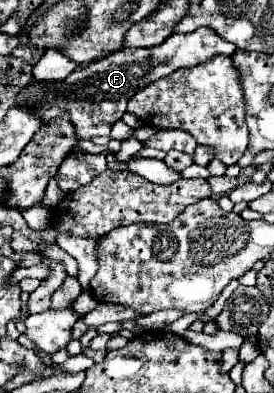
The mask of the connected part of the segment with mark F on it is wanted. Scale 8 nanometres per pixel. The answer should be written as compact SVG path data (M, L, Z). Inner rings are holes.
M200 27L192 33L174 33L162 45L156 47L124 47L116 53L110 53L104 59L98 59L86 67L76 67L62 81L30 81L18 95L16 105L30 109L42 123L50 123L62 115L70 117L74 133L78 139L92 139L98 135L110 135L112 125L126 113L128 99L144 89L146 85L168 77L180 67L194 67L210 61L214 55L232 55L236 47L224 41L214 29Z

